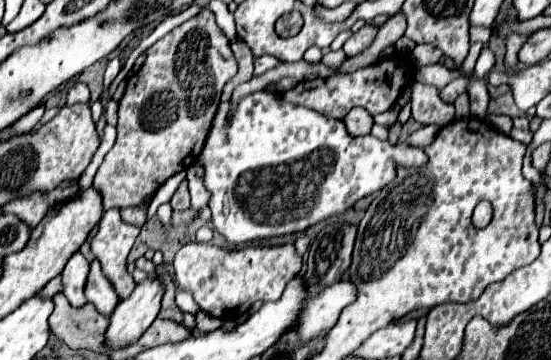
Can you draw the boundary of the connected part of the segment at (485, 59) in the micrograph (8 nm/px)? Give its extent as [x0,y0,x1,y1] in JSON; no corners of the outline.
[474,47,494,79]

